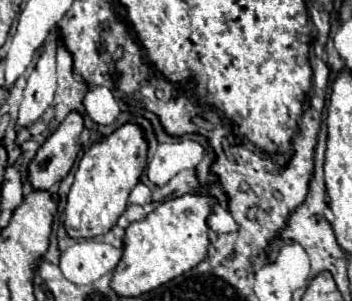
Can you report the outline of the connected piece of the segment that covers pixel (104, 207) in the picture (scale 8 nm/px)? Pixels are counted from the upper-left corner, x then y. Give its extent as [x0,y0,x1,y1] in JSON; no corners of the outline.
[65,124,147,238]

